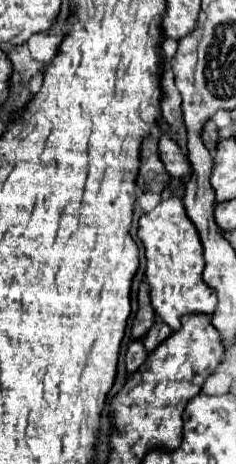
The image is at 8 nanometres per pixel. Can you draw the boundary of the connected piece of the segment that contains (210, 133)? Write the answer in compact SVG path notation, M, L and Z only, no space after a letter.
M209 119L205 121L203 125L203 131L201 131L201 139L203 139L203 145L211 151L211 155L215 153L215 147L217 147L217 125Z

